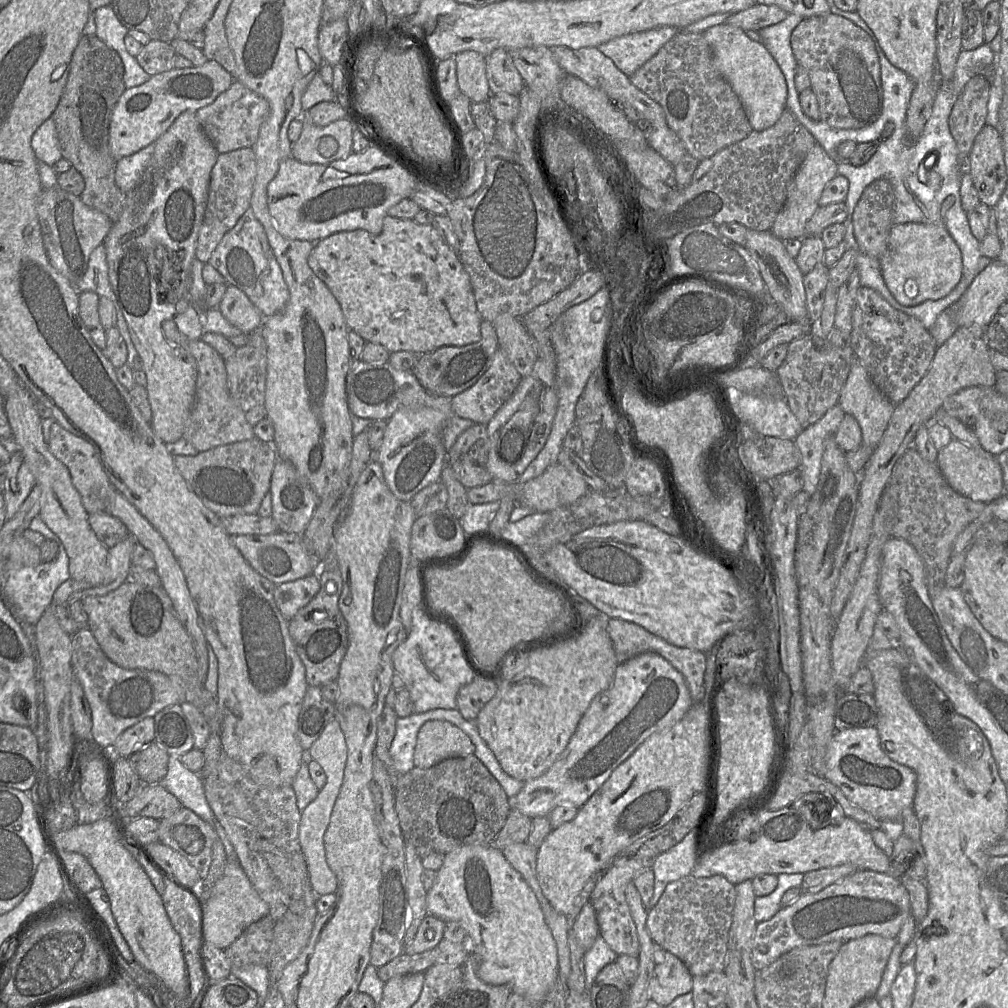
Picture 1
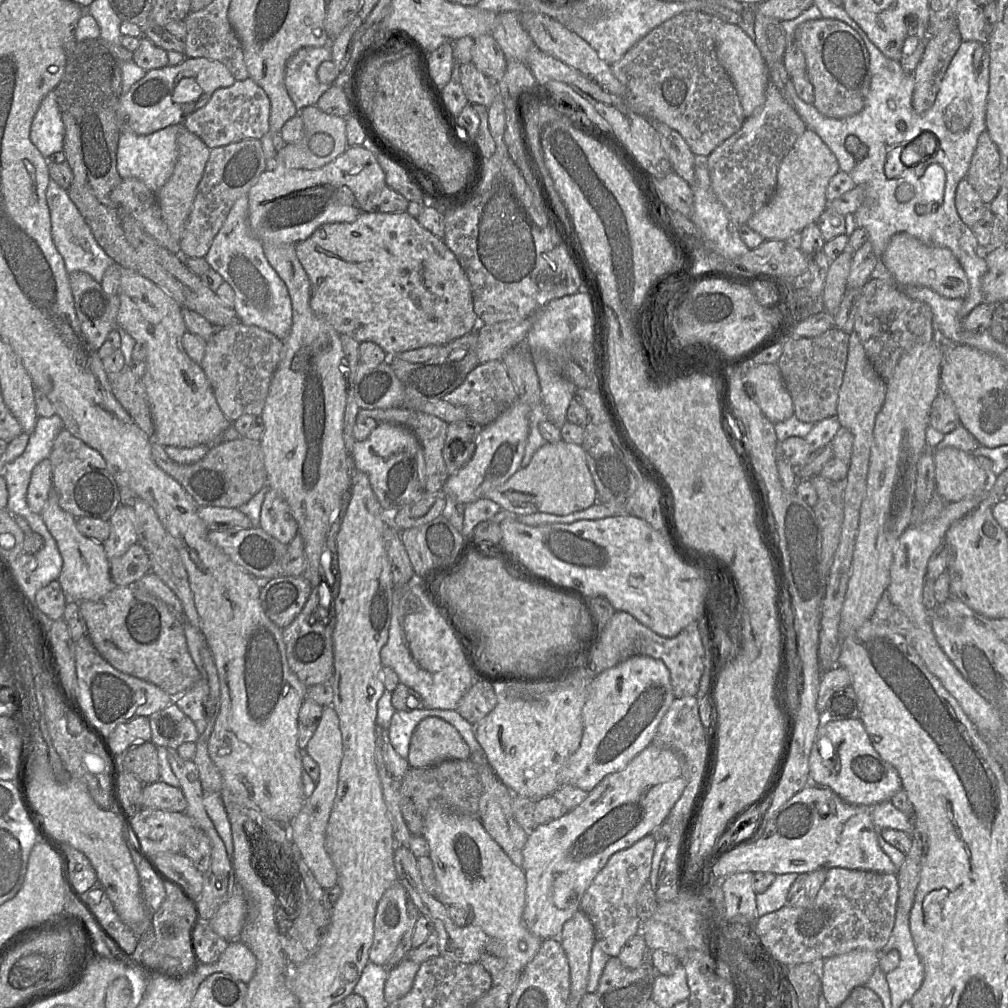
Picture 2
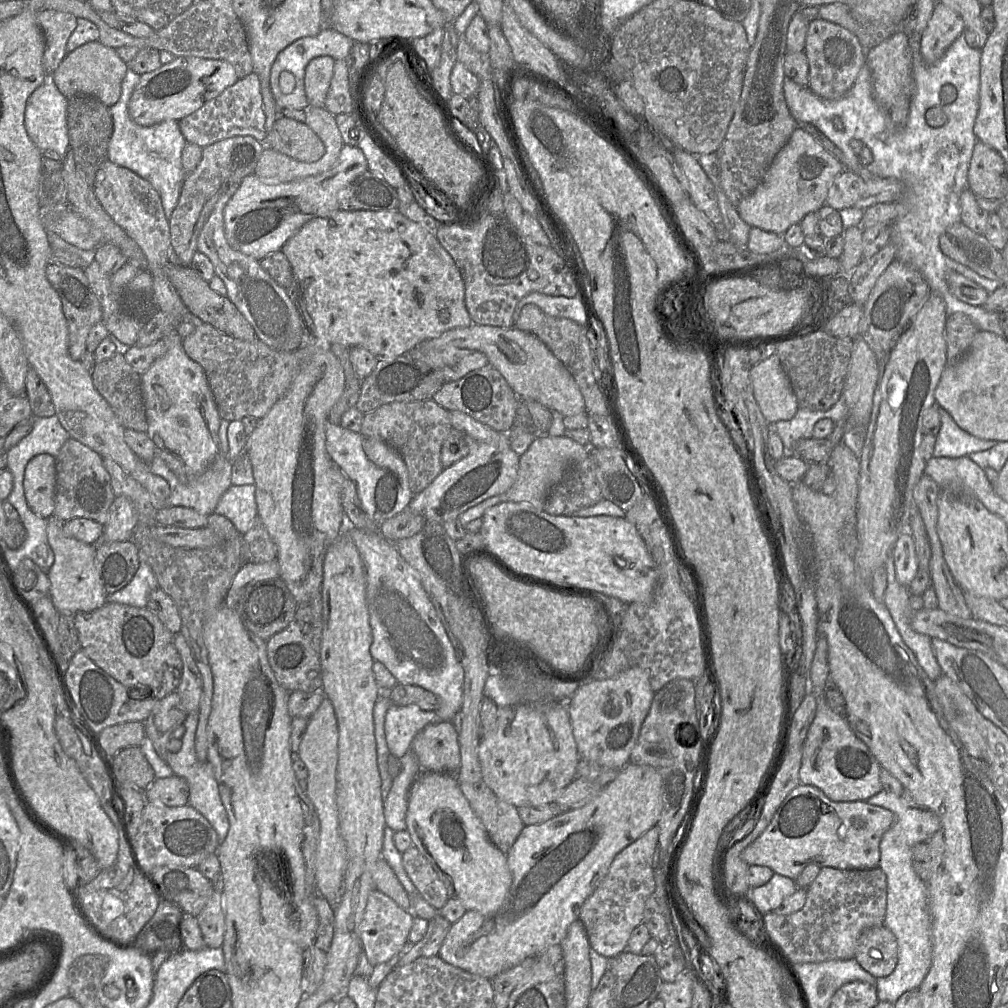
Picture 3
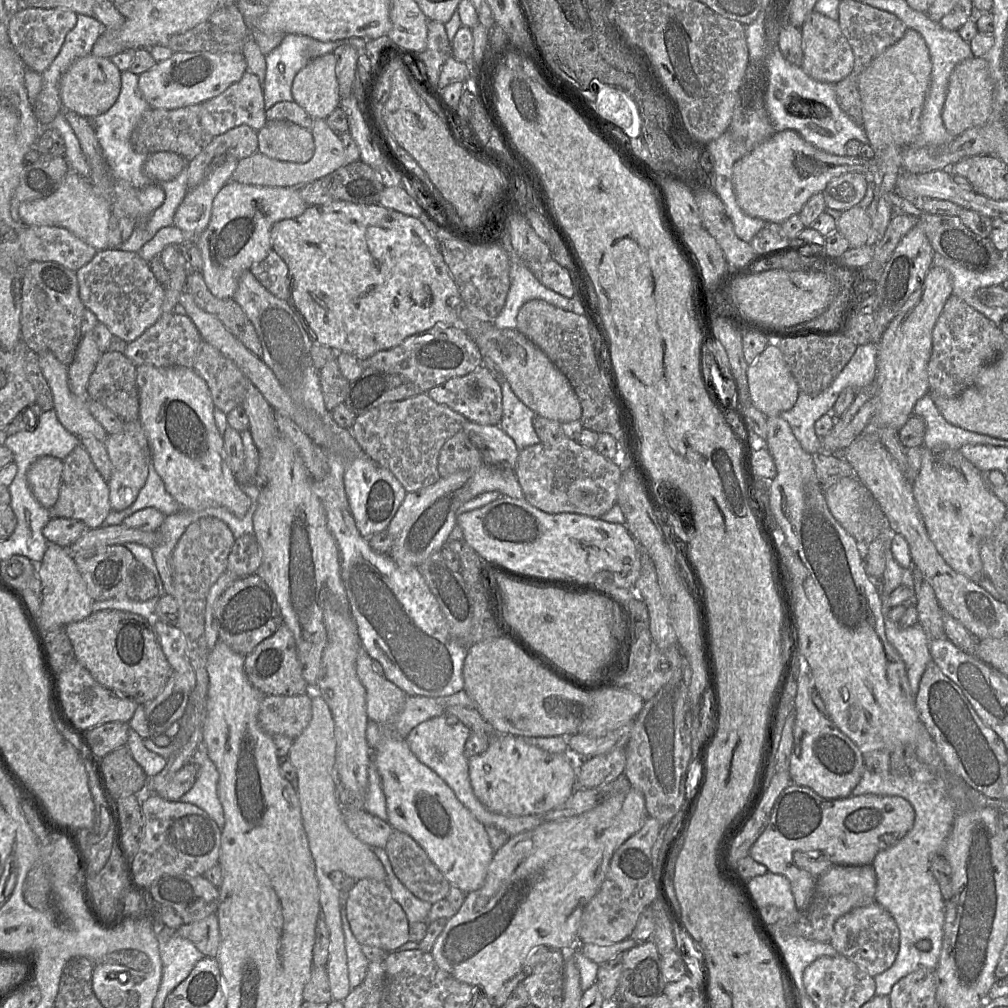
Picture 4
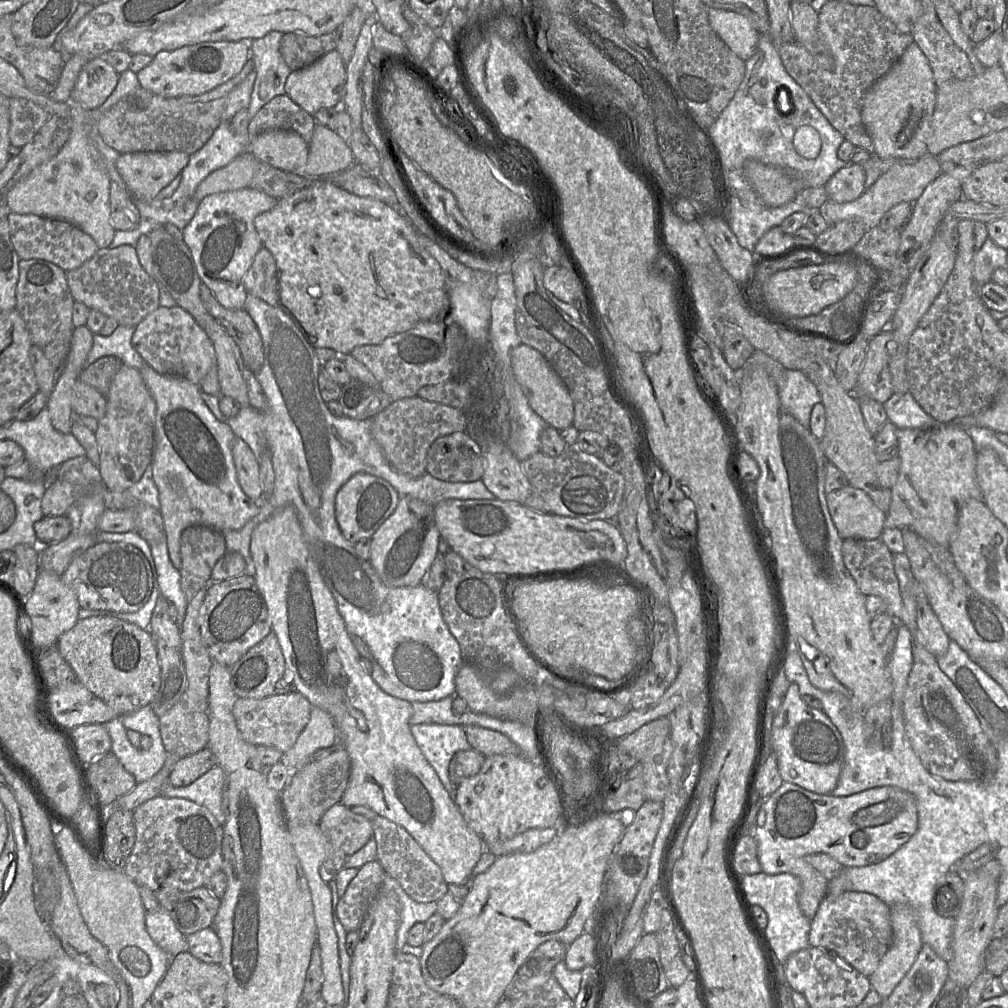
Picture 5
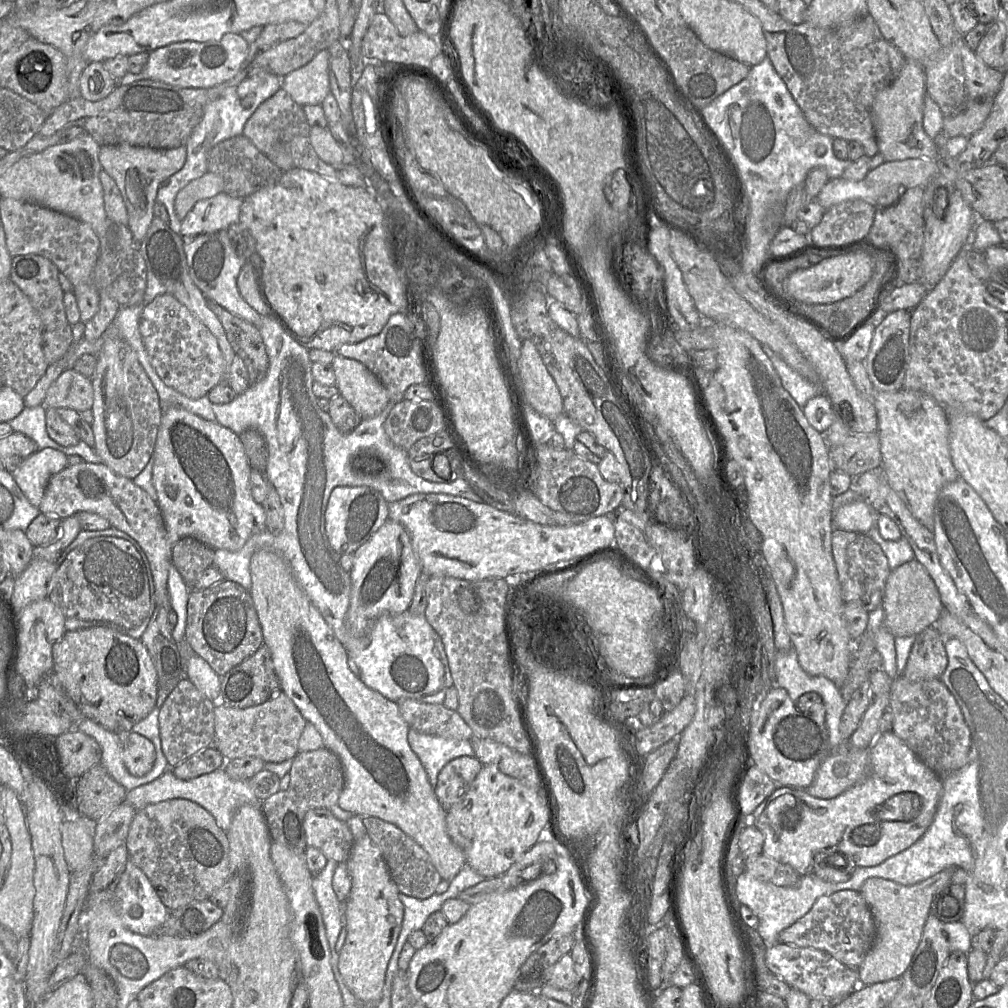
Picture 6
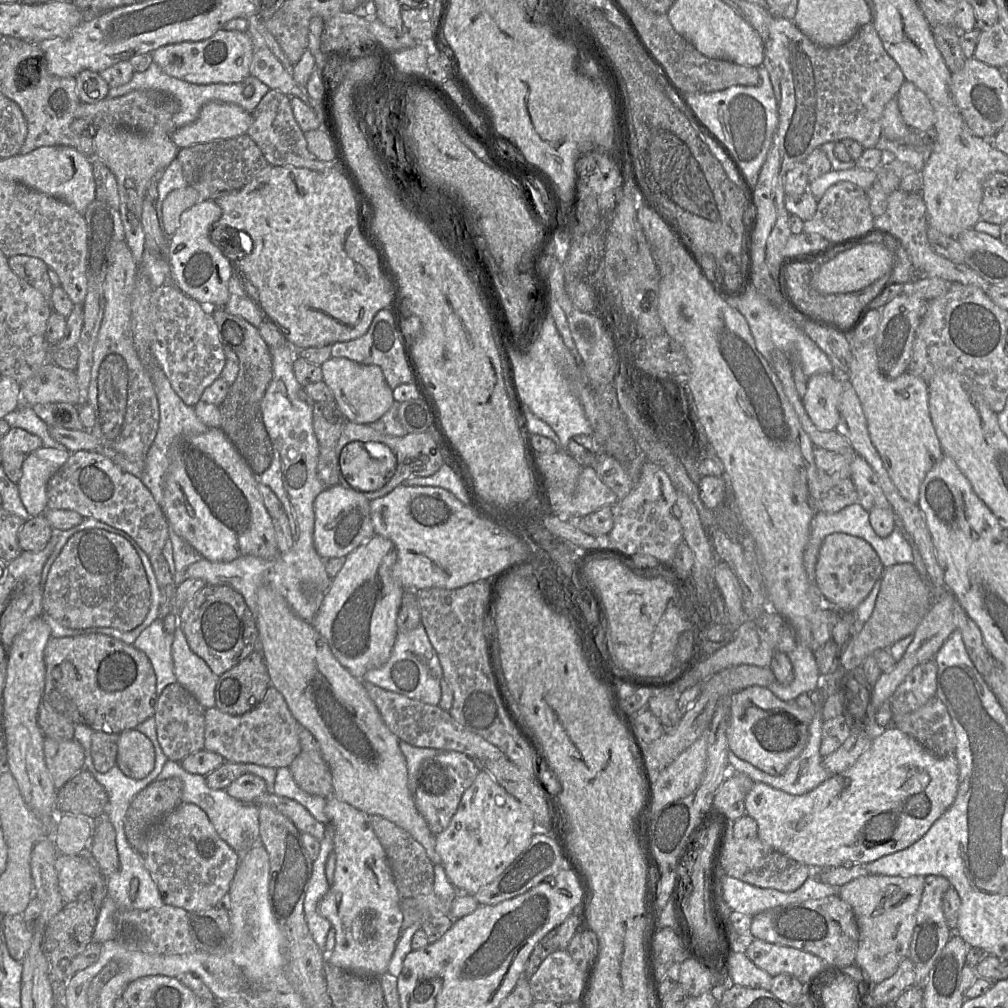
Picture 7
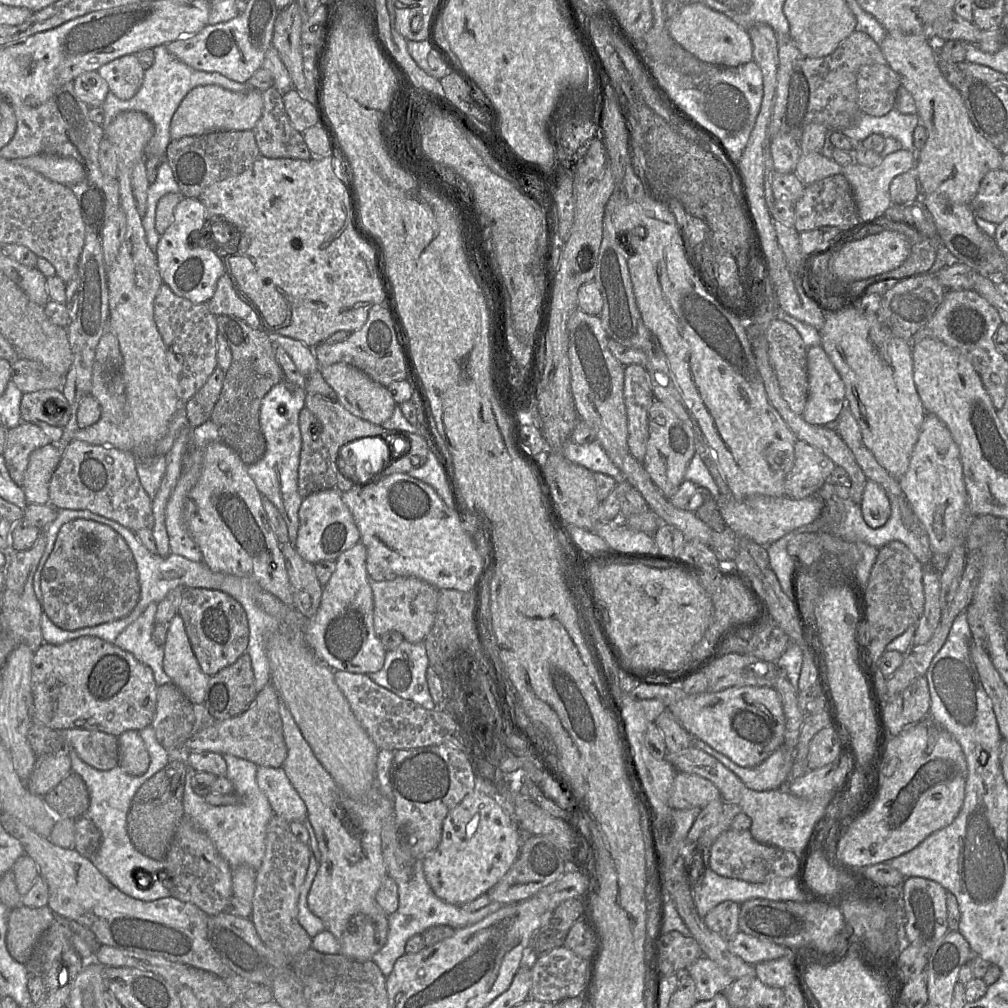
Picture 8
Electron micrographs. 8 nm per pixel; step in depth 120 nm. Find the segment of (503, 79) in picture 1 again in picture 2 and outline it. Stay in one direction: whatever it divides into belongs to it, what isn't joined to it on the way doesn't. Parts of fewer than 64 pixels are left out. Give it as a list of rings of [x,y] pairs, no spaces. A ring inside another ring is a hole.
[[[491,33],[474,38],[472,62],[491,81],[498,81],[505,73],[507,59]]]

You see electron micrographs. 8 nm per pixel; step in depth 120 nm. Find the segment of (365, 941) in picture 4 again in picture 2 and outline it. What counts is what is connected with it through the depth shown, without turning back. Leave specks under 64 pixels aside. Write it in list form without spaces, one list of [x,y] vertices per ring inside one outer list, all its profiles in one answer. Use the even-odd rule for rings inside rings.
[[[400,882],[381,897],[374,919],[373,942],[369,962],[385,966],[396,950],[408,924],[408,894]]]

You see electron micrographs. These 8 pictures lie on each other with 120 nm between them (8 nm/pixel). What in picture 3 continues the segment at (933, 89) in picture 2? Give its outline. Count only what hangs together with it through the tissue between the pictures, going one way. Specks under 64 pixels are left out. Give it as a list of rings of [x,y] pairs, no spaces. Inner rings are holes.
[[[938,1],[921,39],[920,52],[924,62],[927,65],[937,63],[965,29],[961,16]]]

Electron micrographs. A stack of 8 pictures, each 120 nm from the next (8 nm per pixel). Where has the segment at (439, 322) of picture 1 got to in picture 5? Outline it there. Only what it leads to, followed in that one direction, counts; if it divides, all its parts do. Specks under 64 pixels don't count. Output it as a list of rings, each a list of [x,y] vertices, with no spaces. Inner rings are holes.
[[[319,179],[290,196],[277,200],[275,206],[254,219],[254,226],[263,247],[275,258],[278,271],[279,305],[288,313],[305,339],[314,348],[330,348],[337,355],[350,354],[357,346],[376,345],[386,338],[405,332],[422,321],[446,320],[450,314],[450,303],[447,295],[447,276],[440,264],[418,241],[417,230],[399,212],[386,203],[352,194],[331,181]]]

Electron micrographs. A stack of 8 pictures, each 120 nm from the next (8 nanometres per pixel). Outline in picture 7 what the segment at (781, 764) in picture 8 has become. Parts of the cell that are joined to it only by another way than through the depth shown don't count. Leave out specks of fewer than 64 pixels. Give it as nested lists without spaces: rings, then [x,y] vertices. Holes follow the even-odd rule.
[[[816,712],[809,728],[808,741],[802,752],[793,759],[785,771],[777,776],[767,774],[758,768],[754,767],[750,763],[743,761],[736,757],[736,755],[729,750],[728,753],[728,763],[731,769],[736,773],[742,773],[750,777],[754,783],[764,783],[778,790],[784,791],[791,795],[803,795],[813,790],[815,787],[820,785],[822,782],[830,777],[830,774],[823,768],[822,760],[823,757],[819,752],[821,744],[821,729],[823,725],[823,719],[821,717],[821,712]]]

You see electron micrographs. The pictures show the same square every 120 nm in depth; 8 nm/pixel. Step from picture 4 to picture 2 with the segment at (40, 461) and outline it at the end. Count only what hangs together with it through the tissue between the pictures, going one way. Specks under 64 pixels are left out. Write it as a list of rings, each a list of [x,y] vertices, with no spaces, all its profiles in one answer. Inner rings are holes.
[[[50,459],[39,462],[32,470],[27,489],[27,505],[36,514],[41,514],[52,490],[52,464]]]

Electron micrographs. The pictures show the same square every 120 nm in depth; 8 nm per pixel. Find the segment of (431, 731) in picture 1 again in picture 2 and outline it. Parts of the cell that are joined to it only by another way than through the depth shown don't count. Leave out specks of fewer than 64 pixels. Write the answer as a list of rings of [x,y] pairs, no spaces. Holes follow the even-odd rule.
[[[437,717],[423,719],[415,728],[409,747],[410,767],[429,767],[448,759],[466,760],[471,756],[457,729]]]

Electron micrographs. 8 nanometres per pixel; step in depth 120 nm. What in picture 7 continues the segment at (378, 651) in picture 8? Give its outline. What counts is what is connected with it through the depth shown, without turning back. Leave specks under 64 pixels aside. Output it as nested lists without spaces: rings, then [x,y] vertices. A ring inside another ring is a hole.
[[[374,535],[364,542],[345,557],[317,614],[309,622],[355,678],[361,679],[368,670],[384,665],[395,644],[397,617],[405,592],[392,575],[396,560],[397,551],[391,540]]]

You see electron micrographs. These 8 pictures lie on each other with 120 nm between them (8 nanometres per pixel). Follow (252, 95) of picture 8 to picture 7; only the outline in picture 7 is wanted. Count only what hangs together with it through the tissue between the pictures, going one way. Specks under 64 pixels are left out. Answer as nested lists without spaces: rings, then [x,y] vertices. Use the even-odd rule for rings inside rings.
[[[212,101],[202,107],[195,121],[175,128],[170,138],[176,146],[183,148],[247,134],[251,122],[252,113],[239,105]]]

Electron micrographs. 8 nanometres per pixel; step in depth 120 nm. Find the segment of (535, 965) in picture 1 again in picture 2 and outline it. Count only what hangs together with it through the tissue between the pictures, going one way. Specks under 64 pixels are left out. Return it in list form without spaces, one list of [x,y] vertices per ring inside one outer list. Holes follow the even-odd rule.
[[[430,807],[425,819],[422,836],[430,849],[437,880],[436,896],[445,906],[458,906],[467,915],[468,924],[479,927],[489,938],[486,952],[506,959],[523,970],[538,953],[542,939],[532,934],[523,921],[526,903],[526,877],[503,849],[492,839],[477,817],[455,813],[447,807]]]

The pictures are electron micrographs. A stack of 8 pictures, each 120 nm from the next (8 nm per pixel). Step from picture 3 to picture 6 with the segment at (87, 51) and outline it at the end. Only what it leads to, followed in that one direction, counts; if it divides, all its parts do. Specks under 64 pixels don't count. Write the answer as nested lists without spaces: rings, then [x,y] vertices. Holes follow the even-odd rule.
[[[90,62],[80,76],[79,85],[83,98],[98,101],[113,91],[117,81],[104,68],[103,62]]]

